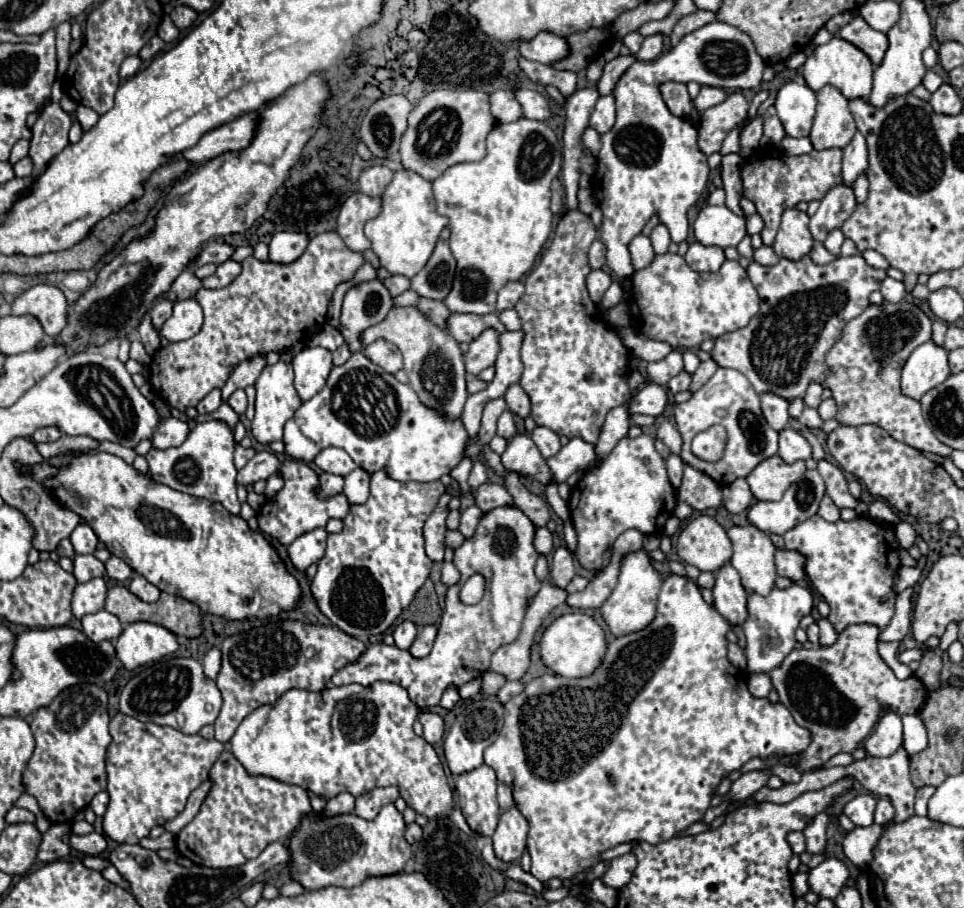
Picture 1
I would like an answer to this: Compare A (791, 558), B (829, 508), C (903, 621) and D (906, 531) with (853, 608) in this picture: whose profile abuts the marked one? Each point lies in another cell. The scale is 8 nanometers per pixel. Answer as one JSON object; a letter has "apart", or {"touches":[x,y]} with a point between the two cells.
{"A":{"touches":[804,557]},"B":{"touches":[827,520]},"C":{"touches":[891,615]},"D":{"touches":[895,537]}}

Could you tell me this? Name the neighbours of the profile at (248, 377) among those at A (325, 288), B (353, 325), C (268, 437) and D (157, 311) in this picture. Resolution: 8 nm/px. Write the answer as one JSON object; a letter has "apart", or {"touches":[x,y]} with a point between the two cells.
{"A":{"touches":[240,362]},"B":"apart","C":{"touches":[260,374]},"D":"apart"}

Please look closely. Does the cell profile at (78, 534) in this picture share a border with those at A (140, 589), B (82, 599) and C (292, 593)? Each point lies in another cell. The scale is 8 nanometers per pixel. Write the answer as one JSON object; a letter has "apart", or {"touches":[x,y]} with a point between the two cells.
{"A":"apart","B":"apart","C":{"touches":[92,529]}}

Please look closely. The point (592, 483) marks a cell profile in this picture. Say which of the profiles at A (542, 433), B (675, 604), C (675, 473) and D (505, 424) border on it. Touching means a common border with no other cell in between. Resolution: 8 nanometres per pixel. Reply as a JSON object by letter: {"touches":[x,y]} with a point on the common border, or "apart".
{"A":"apart","B":"apart","C":{"touches":[668,477]},"D":"apart"}

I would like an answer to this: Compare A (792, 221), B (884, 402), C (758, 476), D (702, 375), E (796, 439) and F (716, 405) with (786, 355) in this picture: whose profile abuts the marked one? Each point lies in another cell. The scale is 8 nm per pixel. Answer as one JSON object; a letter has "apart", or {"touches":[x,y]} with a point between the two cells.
{"A":{"touches":[793,259]},"B":{"touches":[837,339]},"C":"apart","D":{"touches":[715,361]},"E":"apart","F":{"touches":[741,374]}}

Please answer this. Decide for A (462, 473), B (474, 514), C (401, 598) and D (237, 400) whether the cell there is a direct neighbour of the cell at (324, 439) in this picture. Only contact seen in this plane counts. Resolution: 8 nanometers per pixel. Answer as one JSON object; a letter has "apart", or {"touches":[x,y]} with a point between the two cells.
{"A":{"touches":[456,464]},"B":"apart","C":{"touches":[403,481]},"D":"apart"}

